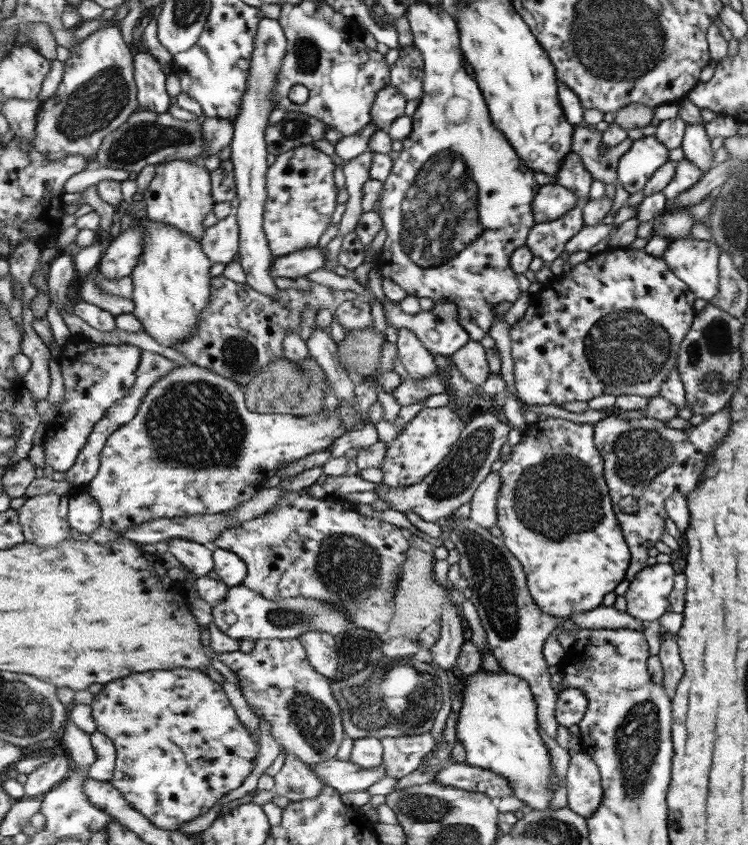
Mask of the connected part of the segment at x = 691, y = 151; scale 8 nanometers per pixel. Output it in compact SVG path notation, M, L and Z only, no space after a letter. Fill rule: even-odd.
M686 123L684 130L680 145L684 158L700 167L701 171L708 171L714 152L711 151L710 140L707 139L703 125Z

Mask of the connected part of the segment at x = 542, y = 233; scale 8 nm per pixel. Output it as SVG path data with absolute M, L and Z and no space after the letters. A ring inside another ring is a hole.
M584 209L570 210L557 223L536 223L531 229L527 245L544 265L563 257L568 242L584 228Z

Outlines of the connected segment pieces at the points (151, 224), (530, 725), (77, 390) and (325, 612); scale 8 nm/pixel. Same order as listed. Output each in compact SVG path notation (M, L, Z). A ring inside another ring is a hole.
M148 216L136 223L144 230L144 249L140 262L131 274L134 283L131 298L136 304L134 315L140 320L143 332L163 346L176 348L177 343L182 343L193 333L198 332L200 314L208 308L209 301L212 300L213 277L209 275L209 270L213 262L205 254L201 242L180 228L151 220Z
M503 669L498 673L487 670L479 671L477 674L465 676L465 679L464 702L458 712L455 728L457 737L462 740L466 748L467 764L502 774L507 778L508 783L512 784L514 796L524 800L529 808L548 809L555 791L552 790L554 768L551 765L549 750L539 736L538 704L530 682Z
M76 335L67 341L57 356L64 378L64 399L58 415L46 425L42 439L46 464L65 473L76 464L97 422L104 420L108 410L132 392L143 351L131 344L101 345Z
M239 585L231 587L227 596L217 606L211 607L211 616L213 624L221 632L240 640L247 638L252 640L299 639L302 634L311 631L325 631L333 636L339 636L354 627L354 624L347 614L338 613L337 608L332 608L333 606L333 603L309 597L293 597L274 601L253 592L248 586Z

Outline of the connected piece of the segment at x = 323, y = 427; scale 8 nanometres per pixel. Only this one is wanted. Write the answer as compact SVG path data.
M179 365L174 368L167 376L164 376L155 386L152 386L143 399L137 416L120 426L111 436L109 436L103 452L101 453L101 466L97 477L86 486L88 493L93 496L100 503L102 510L102 526L117 534L123 534L125 531L133 530L135 526L145 524L145 522L161 521L161 520L184 520L187 517L194 517L203 514L220 514L235 510L237 506L244 505L247 501L253 500L256 495L264 487L264 483L277 471L283 464L301 460L313 452L319 450L326 450L333 444L333 440L337 440L339 436L345 434L345 430L352 430L354 424L361 417L367 422L367 414L369 408L377 402L377 394L379 394L379 384L377 384L377 377L379 372L375 372L373 376L366 376L360 385L356 387L356 400L350 402L352 406L341 406L339 413L340 418L335 415L313 414L311 416L293 416L292 414L259 414L252 411L246 402L245 387L236 380L227 378L225 375L217 374L216 371L199 366L199 365Z

